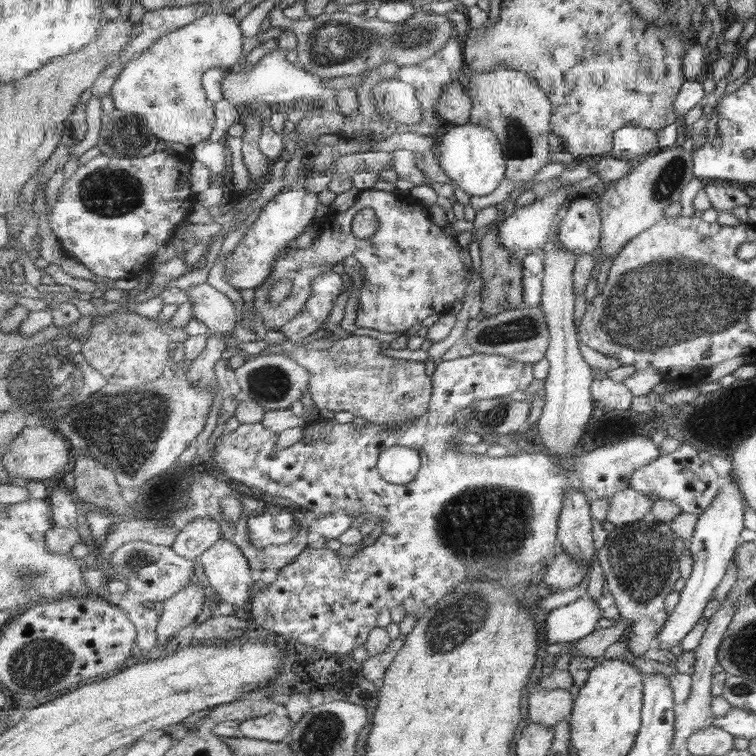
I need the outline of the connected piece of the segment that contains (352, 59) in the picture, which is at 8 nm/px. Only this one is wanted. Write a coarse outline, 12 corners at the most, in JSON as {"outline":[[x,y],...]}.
{"outline":[[419,9],[403,24],[339,10],[295,21],[298,65],[321,79],[417,65],[456,34]]}

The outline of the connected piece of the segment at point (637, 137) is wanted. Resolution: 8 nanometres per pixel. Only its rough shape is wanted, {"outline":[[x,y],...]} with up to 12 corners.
{"outline":[[653,128],[615,132],[615,158],[636,162],[661,150]]}

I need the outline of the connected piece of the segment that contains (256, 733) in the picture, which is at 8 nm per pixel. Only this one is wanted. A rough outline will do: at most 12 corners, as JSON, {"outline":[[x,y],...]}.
{"outline":[[269,714],[240,721],[238,734],[283,742],[289,715]]}

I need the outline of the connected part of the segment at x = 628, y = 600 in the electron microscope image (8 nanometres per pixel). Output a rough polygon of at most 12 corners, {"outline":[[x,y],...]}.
{"outline":[[614,525],[597,552],[634,657],[655,647],[689,540]]}

